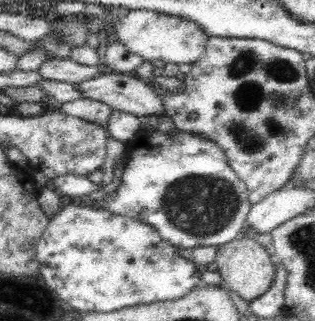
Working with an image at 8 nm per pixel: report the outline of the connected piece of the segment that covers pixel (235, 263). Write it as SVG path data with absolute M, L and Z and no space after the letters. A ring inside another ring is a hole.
M237 238L219 247L215 257L216 271L223 278L224 286L233 290L243 300L251 301L265 294L275 280L275 262L267 249L255 239Z

